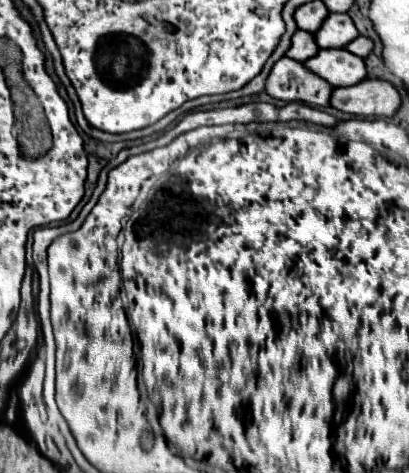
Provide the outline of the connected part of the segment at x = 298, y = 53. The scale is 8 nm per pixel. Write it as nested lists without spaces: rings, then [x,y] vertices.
[[[298,30],[298,32],[294,34],[294,38],[292,38],[292,46],[290,46],[290,50],[286,52],[286,56],[294,58],[294,60],[298,60],[298,62],[306,62],[310,56],[318,54],[318,50],[320,50],[320,48],[318,48],[318,44],[314,44],[314,34]]]

